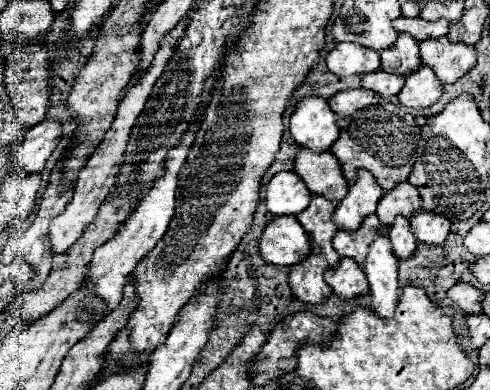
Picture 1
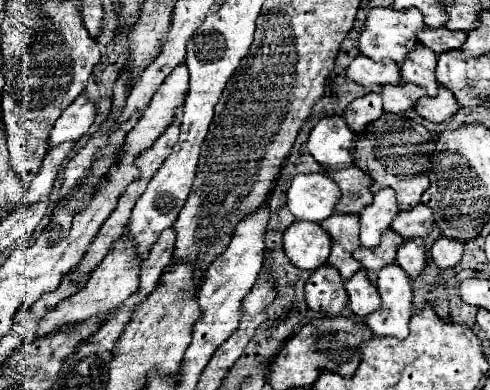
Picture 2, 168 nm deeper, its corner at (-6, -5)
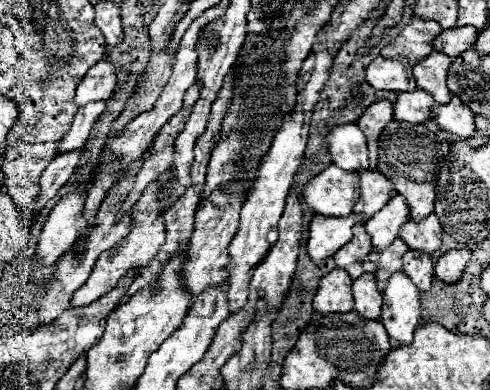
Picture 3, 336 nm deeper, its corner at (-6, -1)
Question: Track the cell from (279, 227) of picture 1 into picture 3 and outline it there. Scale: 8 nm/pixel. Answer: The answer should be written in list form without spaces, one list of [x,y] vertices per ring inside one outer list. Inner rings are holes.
[[[350,213],[348,217],[314,215],[308,227],[308,257],[312,261],[324,261],[332,257],[340,245],[350,241],[352,227],[360,221],[366,221],[366,217],[360,217],[360,213]]]

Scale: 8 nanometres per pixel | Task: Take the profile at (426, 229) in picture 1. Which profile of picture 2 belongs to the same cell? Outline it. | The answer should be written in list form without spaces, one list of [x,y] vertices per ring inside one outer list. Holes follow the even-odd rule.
[[[440,237],[434,245],[432,245],[432,261],[440,267],[440,269],[450,269],[454,265],[460,263],[462,259],[462,251],[464,245],[460,241],[448,241],[446,237]]]

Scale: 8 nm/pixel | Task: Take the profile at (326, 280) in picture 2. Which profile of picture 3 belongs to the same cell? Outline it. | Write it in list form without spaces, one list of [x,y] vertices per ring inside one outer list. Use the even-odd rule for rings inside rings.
[[[340,267],[320,277],[320,285],[316,289],[314,303],[312,303],[314,311],[324,313],[324,315],[336,313],[336,311],[352,311],[354,301],[352,301],[350,285],[352,285],[350,275]]]

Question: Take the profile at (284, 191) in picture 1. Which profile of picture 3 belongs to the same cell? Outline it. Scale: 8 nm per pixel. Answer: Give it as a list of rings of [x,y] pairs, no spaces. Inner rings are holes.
[[[330,165],[304,185],[302,197],[318,215],[350,215],[354,203],[358,201],[358,175],[354,171],[344,171]]]

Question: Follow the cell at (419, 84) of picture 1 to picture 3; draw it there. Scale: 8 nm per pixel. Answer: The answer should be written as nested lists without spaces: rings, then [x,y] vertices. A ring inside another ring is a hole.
[[[456,95],[450,103],[444,105],[432,105],[432,119],[440,125],[440,129],[456,133],[462,139],[468,139],[474,135],[474,115]]]

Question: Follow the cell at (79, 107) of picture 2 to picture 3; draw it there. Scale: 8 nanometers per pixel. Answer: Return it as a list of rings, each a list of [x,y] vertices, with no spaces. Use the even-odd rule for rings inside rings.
[[[98,61],[82,79],[82,83],[76,87],[74,101],[78,107],[84,107],[92,101],[108,101],[114,89],[116,89],[114,67],[106,61]]]

